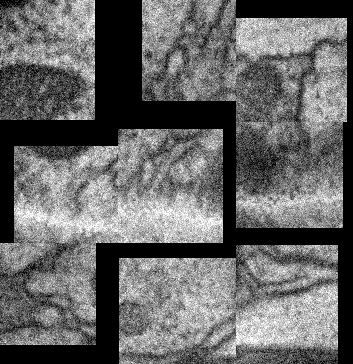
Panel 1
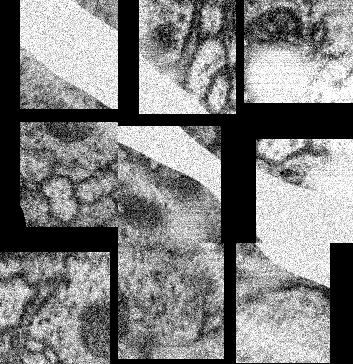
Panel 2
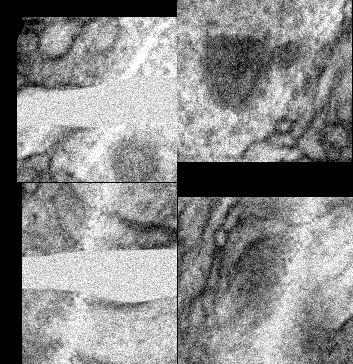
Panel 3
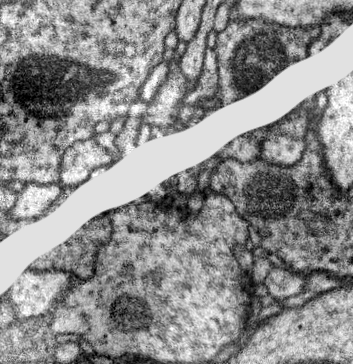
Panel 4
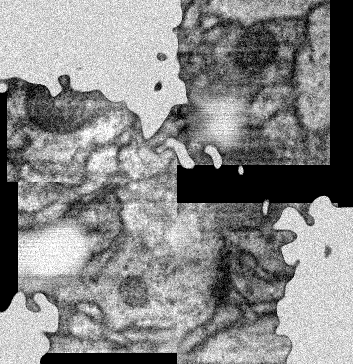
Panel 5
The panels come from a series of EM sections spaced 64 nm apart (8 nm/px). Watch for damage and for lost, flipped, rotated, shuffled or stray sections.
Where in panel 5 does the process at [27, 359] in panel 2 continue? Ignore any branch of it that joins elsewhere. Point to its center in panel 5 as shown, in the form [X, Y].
[81, 325]

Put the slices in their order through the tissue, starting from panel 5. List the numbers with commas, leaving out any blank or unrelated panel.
5, 1, 4, 3, 2

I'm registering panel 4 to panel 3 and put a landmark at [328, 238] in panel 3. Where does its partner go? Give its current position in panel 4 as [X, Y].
[336, 97]

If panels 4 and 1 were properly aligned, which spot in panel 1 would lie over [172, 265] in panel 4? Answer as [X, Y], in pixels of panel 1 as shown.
[172, 262]

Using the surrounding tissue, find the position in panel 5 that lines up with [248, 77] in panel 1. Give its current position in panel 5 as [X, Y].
[241, 41]

